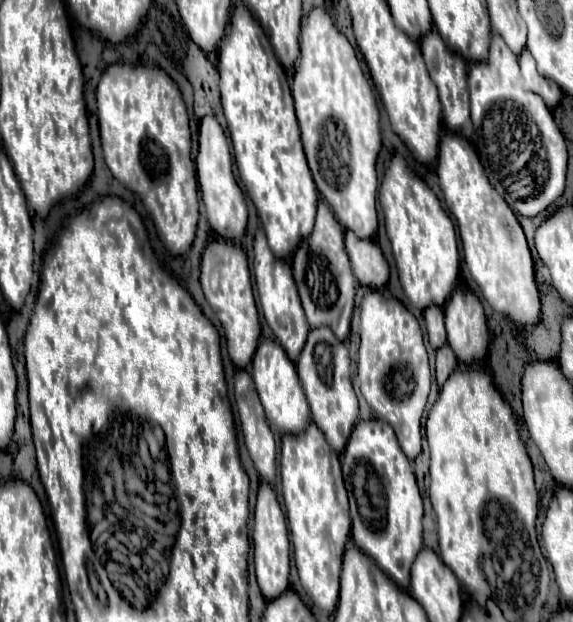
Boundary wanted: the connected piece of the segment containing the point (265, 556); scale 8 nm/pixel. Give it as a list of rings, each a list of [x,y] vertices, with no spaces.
[[[261,482],[259,494],[257,494],[253,546],[255,546],[253,560],[255,560],[257,582],[259,582],[263,598],[269,602],[269,598],[281,596],[289,586],[289,532],[287,532],[283,510],[277,502],[277,496],[267,482]]]

